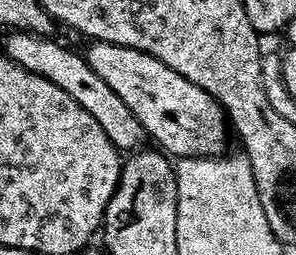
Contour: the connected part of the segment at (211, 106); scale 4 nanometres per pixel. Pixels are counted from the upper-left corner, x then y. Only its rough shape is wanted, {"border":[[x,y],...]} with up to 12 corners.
{"border":[[140,50],[86,64],[174,158],[227,151],[226,111]]}

